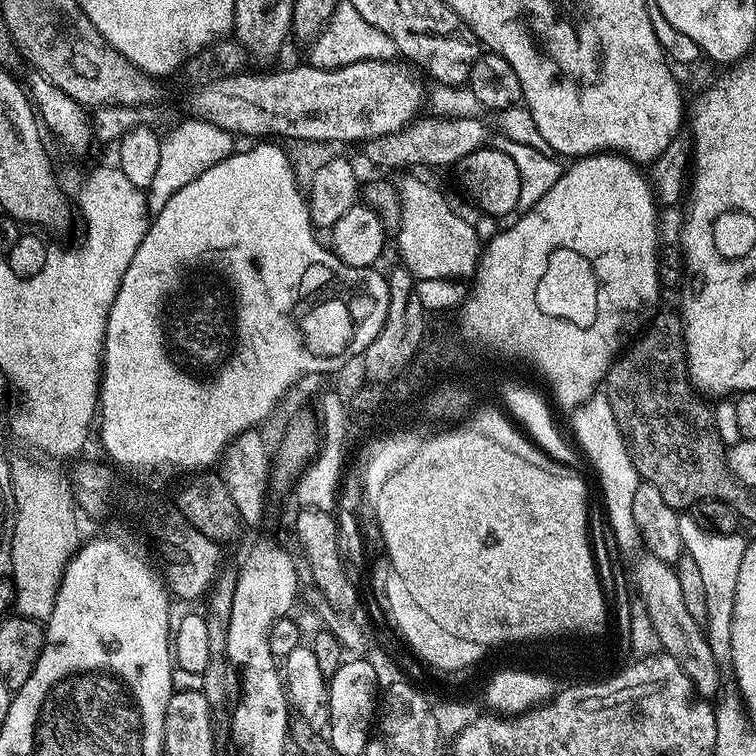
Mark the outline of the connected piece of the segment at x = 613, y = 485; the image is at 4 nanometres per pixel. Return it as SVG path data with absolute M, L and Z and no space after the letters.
M604 395L591 396L586 403L571 409L570 416L572 432L577 440L575 443L583 459L592 463L592 468L600 479L600 492L604 495L604 508L608 511L608 524L611 527L610 536L616 541L622 532L632 530L634 526L634 490L638 490L641 478L628 453L628 445L624 443L624 435L616 424L614 410L610 410L610 402Z

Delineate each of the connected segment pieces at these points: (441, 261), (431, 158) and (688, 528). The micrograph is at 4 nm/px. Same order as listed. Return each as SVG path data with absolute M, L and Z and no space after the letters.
M410 180L401 185L402 226L396 233L403 267L418 280L473 277L480 263L482 242L468 223L458 218L451 203L426 182Z
M439 114L431 115L413 121L401 132L374 138L370 142L373 162L380 168L451 169L462 158L474 154L489 143L488 128L476 116L445 118Z
M681 514L678 518L678 534L684 543L686 555L694 558L694 566L698 566L704 589L706 589L708 619L706 637L710 650L717 654L731 653L734 598L746 540L743 540L743 535L740 534L727 536L726 534L714 534L710 530L702 530L702 526L698 526L698 522L694 522L691 514Z

